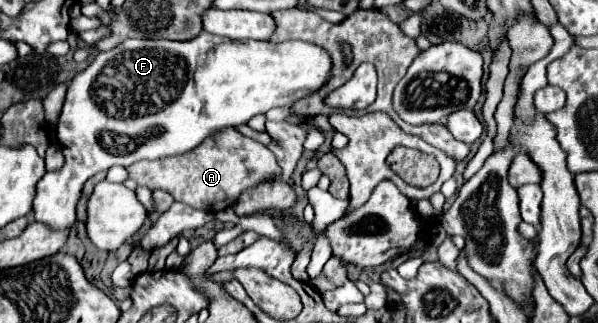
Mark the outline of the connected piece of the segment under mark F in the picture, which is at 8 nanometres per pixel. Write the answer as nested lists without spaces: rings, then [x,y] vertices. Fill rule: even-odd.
[[[206,32],[196,36],[196,38],[192,38],[192,40],[186,40],[186,42],[176,42],[176,40],[124,40],[120,46],[112,48],[110,52],[96,54],[94,60],[88,64],[88,68],[82,70],[80,74],[76,74],[74,80],[68,84],[66,102],[64,102],[62,114],[60,114],[60,120],[58,120],[58,126],[56,126],[56,138],[58,138],[58,144],[60,144],[60,148],[64,152],[66,164],[58,172],[48,172],[38,182],[38,194],[34,198],[34,220],[50,226],[52,230],[66,230],[66,228],[70,228],[76,222],[76,202],[78,202],[80,190],[82,190],[84,182],[90,176],[94,176],[96,172],[108,170],[110,166],[116,166],[116,164],[126,168],[126,166],[130,166],[134,162],[140,162],[140,160],[158,160],[158,158],[166,158],[166,156],[186,154],[192,148],[196,148],[202,140],[206,140],[212,134],[218,134],[224,128],[230,128],[230,126],[236,128],[240,124],[246,124],[256,114],[264,114],[266,110],[276,108],[276,106],[290,106],[292,100],[298,100],[302,96],[312,94],[314,90],[318,90],[326,82],[326,78],[330,74],[330,68],[332,68],[330,56],[320,46],[314,46],[314,44],[308,44],[308,42],[300,42],[300,40],[290,40],[290,42],[282,42],[282,44],[258,42],[258,40],[242,40],[242,42],[224,40],[224,42],[214,42],[214,36],[206,34]],[[202,52],[206,54],[206,60],[204,60],[204,64],[196,66],[196,58],[200,58]]]

